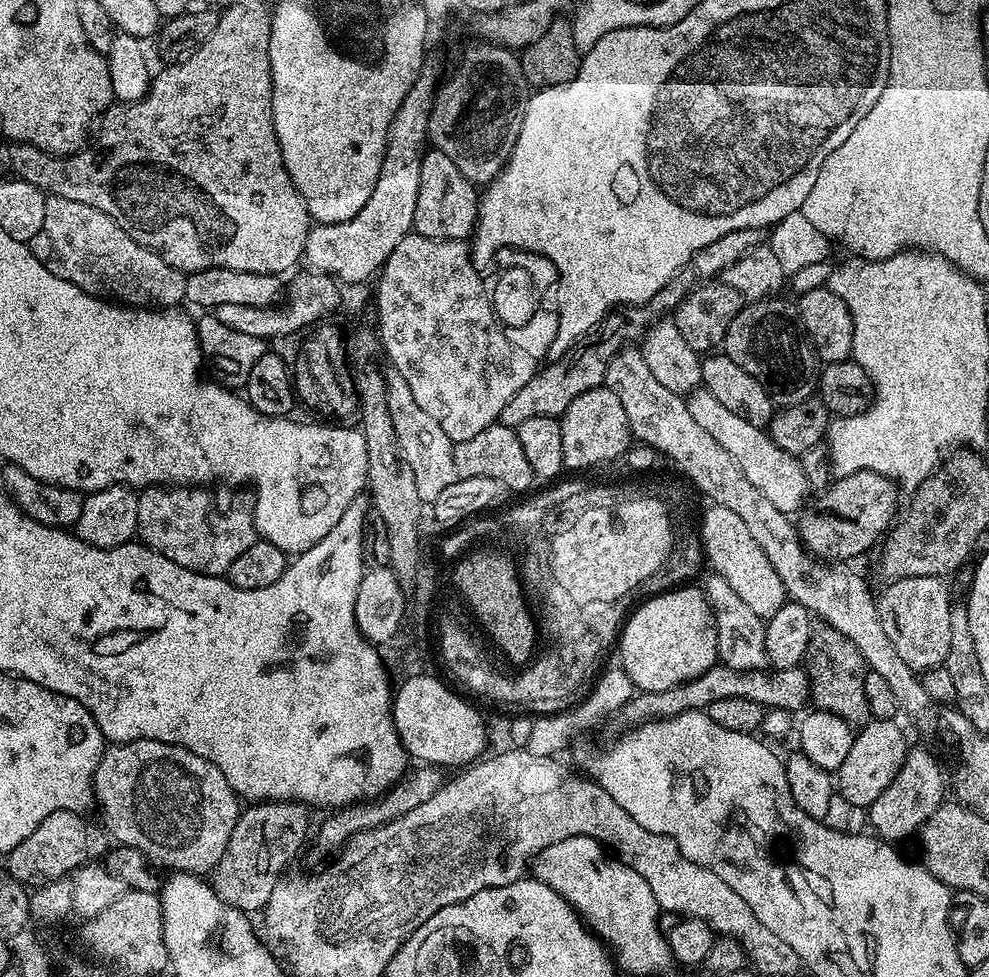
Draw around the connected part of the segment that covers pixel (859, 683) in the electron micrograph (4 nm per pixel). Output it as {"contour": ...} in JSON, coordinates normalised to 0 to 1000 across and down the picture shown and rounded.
{"contour":[[[822,638],[811,683],[817,689],[820,720],[828,728],[847,731],[847,735],[862,743],[873,743],[883,736],[880,723],[876,723],[876,681],[872,669],[868,669],[868,661],[863,661],[855,649],[847,649],[847,645],[838,639]]]}

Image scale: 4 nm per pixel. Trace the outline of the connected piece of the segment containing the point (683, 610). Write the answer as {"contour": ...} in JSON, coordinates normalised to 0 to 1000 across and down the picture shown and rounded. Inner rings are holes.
{"contour":[[[689,600],[656,609],[655,615],[630,636],[625,651],[626,683],[637,690],[637,698],[649,708],[677,706],[698,694],[714,690],[726,679],[726,649],[722,628],[711,605],[704,600]]]}

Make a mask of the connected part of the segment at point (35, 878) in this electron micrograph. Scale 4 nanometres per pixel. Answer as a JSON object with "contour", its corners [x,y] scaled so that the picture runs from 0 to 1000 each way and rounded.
{"contour":[[[55,829],[55,833],[42,837],[41,843],[38,844],[38,850],[34,850],[34,854],[30,854],[30,858],[25,858],[23,862],[18,862],[18,866],[14,866],[14,870],[7,872],[7,896],[13,897],[18,904],[32,911],[40,909],[43,905],[72,898],[77,889],[90,879],[89,843],[85,838],[86,836],[82,832],[72,831],[71,829]]]}

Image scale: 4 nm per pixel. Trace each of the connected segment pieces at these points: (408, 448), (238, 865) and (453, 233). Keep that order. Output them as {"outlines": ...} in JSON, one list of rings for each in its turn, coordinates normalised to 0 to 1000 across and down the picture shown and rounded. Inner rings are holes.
{"outlines":[[[[399,379],[393,380],[390,385],[392,391],[392,415],[394,429],[398,431],[398,444],[402,444],[402,456],[406,456],[406,469],[419,484],[419,493],[423,497],[423,510],[426,514],[437,514],[443,510],[451,497],[459,497],[462,485],[459,481],[458,450],[451,448],[447,436],[419,411],[419,403],[415,403],[415,395],[411,395],[411,387]]],[[[272,819],[259,821],[244,830],[241,841],[237,845],[237,854],[233,854],[233,862],[229,866],[229,874],[224,874],[224,882],[212,895],[214,910],[233,927],[252,936],[262,934],[273,923],[273,915],[277,915],[277,907],[288,896],[287,887],[298,878],[311,856],[311,831],[306,823],[297,819]]],[[[440,154],[430,155],[427,162],[427,178],[423,181],[423,208],[419,210],[417,232],[425,242],[440,246],[472,247],[481,236],[481,224],[485,214],[482,189],[476,188],[463,170]]]]}

